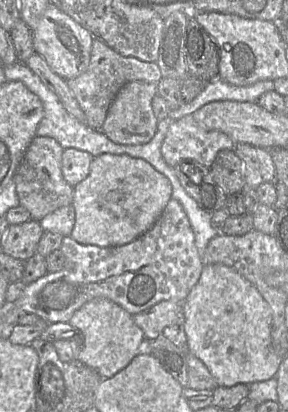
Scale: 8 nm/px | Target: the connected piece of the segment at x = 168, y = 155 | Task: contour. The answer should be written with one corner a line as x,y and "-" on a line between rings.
185,115
169,125
161,153
171,167
182,159
190,158
209,169
220,150
234,149
234,146
234,141
225,133
206,130
192,115

